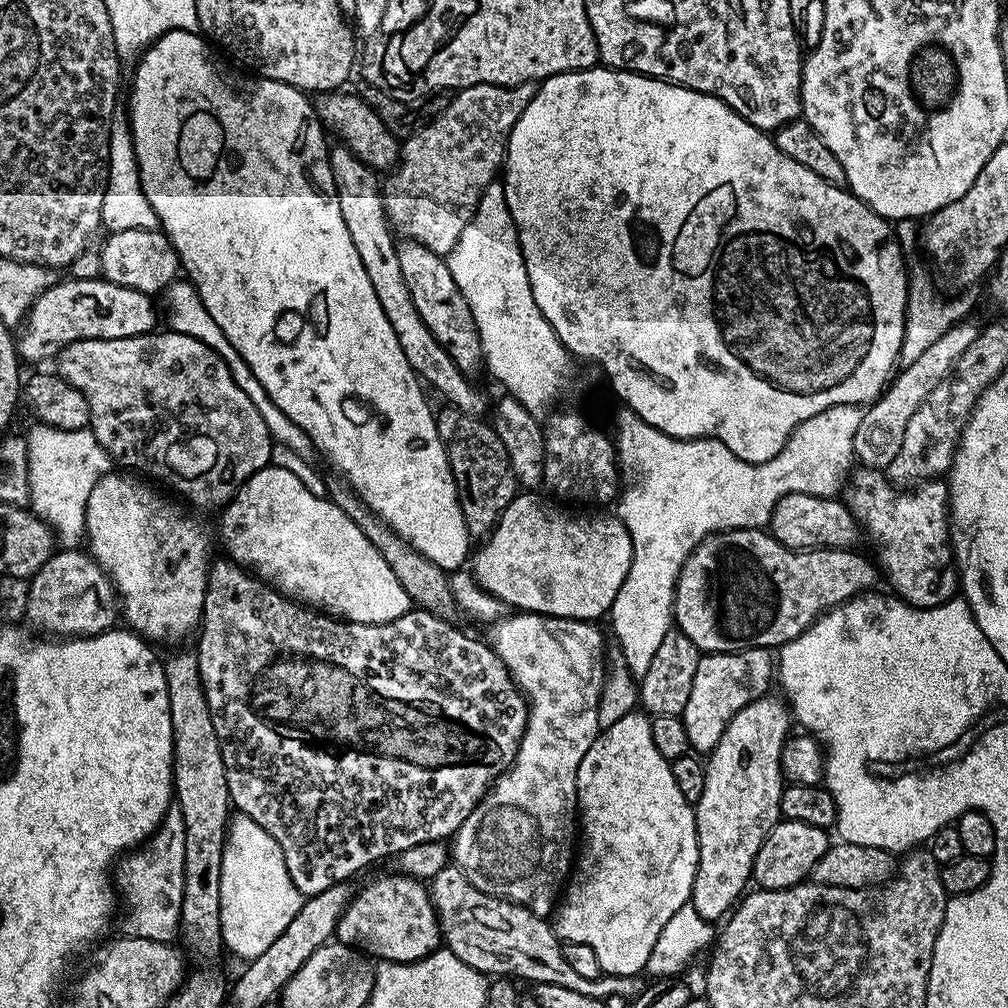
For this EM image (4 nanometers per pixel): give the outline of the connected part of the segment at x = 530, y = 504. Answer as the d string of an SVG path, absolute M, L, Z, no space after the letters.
M524 490L512 499L490 535L481 543L485 544L477 552L475 549L470 564L474 579L485 592L520 612L538 612L542 616L561 616L567 620L599 621L599 616L611 609L618 590L622 590L622 582L626 582L632 561L630 534L615 514L607 516L604 510L575 512L572 509L575 507L565 506L551 495L540 494L536 490Z

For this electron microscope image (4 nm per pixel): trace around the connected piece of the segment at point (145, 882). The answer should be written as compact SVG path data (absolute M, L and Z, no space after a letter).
M169 807L162 822L155 832L139 845L135 850L129 851L119 861L114 872L114 884L122 897L122 904L128 907L128 921L123 931L129 936L150 938L154 942L163 944L175 941L180 932L180 915L182 914L182 890L184 889L184 863L186 862L186 822L182 822L179 807Z

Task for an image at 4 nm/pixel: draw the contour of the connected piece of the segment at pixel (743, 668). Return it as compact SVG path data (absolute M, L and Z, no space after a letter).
M743 648L741 652L709 652L701 655L698 670L694 674L694 686L690 686L690 698L686 698L686 710L682 717L686 726L688 747L693 753L710 754L718 746L718 738L730 726L730 718L738 714L752 700L769 691L768 683L774 680L774 656L766 648Z

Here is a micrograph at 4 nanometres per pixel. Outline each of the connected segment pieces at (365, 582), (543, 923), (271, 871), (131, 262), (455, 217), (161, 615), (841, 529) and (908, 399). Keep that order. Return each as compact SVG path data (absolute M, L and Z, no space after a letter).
M269 466L258 473L258 481L250 479L223 509L220 532L228 539L227 555L241 568L258 574L265 584L282 596L313 610L347 620L349 624L385 624L402 618L413 607L412 600L402 590L402 582L394 578L394 570L386 566L382 554L338 510L338 506L323 495L307 489L290 470Z
M447 864L429 883L429 896L436 907L440 922L441 939L447 948L464 965L485 976L524 978L533 985L563 986L568 990L586 994L586 998L606 1000L611 995L634 998L644 989L640 976L580 977L566 963L563 945L556 937L549 921L534 915L526 907L492 896L478 887L455 864Z
M239 814L231 817L228 825L228 839L224 842L224 857L222 858L222 898L220 899L220 925L224 935L224 948L234 955L241 956L244 962L255 959L280 934L285 924L299 912L302 897L290 878L290 870L284 868L282 850L274 842L272 836L258 826L249 816Z
M122 230L105 235L104 245L98 248L99 275L105 280L130 290L145 292L155 297L163 293L181 275L180 259L163 230Z
M532 82L475 84L459 89L441 116L436 116L421 132L403 141L400 159L390 172L392 177L388 181L385 179L382 184L384 214L389 225L401 237L426 246L426 250L434 254L447 257L454 250L462 230L466 230L472 221L486 186L497 179L508 147L508 135L512 132L514 122L518 122L522 110L530 106L530 98L534 98L536 90L537 85Z
M116 470L109 471L97 482L86 510L86 544L92 559L104 567L122 597L122 616L128 619L129 626L148 640L180 640L201 623L204 615L204 591L210 567L208 540L198 521L191 520L178 505L171 504L143 482Z
M788 494L774 506L770 521L770 535L782 546L797 550L809 548L851 549L856 539L861 539L862 529L843 499L814 494Z
M965 318L959 324L955 324L934 346L930 346L914 362L903 365L899 369L898 375L889 383L888 387L881 392L880 397L863 409L860 421L858 422L858 434L854 434L854 456L863 467L887 469L890 462L902 450L902 438L906 434L906 425L910 422L910 417L914 415L914 410L926 402L926 394L950 374L954 362L962 358L966 346L974 342L978 328L971 324L971 319Z

